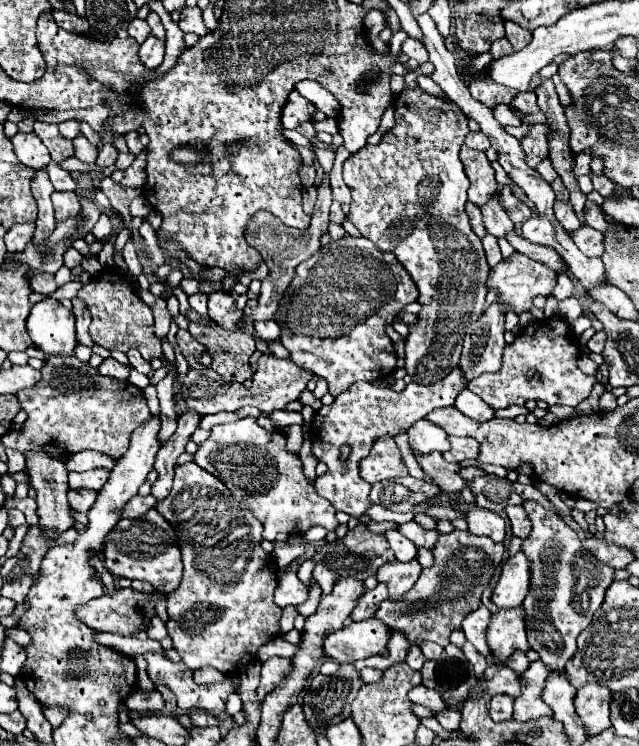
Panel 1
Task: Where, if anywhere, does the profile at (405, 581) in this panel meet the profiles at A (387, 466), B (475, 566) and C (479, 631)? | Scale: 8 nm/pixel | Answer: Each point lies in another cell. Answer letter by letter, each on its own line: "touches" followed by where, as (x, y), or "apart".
A: apart
B: touches (409, 589)
C: apart

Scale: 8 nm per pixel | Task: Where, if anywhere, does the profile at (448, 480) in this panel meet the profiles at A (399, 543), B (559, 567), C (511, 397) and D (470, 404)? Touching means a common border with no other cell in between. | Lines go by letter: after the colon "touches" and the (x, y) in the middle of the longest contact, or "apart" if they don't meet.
A: apart
B: apart
C: apart
D: apart

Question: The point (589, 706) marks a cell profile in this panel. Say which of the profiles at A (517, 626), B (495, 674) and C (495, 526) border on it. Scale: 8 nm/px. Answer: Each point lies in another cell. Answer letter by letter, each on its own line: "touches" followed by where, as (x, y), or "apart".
A: apart
B: apart
C: apart

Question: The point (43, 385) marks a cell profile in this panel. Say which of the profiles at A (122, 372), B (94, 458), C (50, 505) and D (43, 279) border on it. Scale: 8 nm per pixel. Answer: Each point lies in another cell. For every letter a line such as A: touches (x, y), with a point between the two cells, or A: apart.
A: touches (110, 376)
B: touches (95, 450)
C: touches (33, 449)
D: apart

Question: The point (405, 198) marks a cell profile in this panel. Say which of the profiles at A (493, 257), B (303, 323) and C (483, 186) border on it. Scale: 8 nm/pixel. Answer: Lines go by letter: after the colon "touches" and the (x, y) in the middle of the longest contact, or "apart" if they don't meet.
A: touches (484, 253)
B: touches (397, 260)
C: touches (464, 172)

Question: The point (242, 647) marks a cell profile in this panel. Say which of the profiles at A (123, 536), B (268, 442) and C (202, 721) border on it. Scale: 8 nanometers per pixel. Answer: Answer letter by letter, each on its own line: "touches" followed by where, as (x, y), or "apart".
A: touches (178, 545)
B: touches (232, 495)
C: apart

